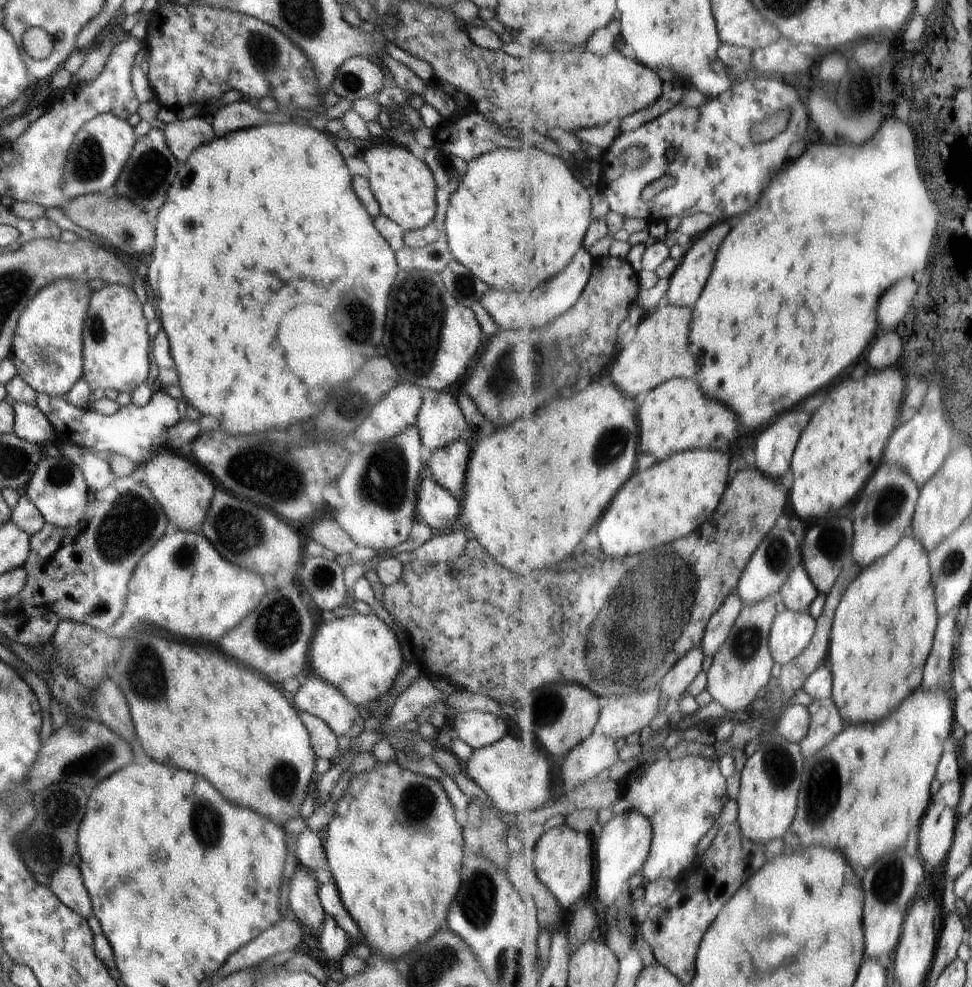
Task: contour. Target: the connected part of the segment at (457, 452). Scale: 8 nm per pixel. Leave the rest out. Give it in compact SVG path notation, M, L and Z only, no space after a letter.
M461 437L438 450L432 450L432 456L425 464L425 473L444 486L459 503L464 498L470 455L470 445L466 437Z

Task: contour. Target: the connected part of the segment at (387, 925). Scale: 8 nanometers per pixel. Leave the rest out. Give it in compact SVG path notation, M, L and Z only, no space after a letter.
M376 759L376 764L370 772L363 774L355 774L350 780L344 794L336 801L336 814L328 823L324 838L324 852L326 860L328 860L328 868L334 878L334 884L340 893L342 906L346 908L350 918L356 922L356 926L360 928L360 933L364 936L361 942L368 947L372 954L396 960L406 956L408 952L412 952L420 943L426 942L430 936L434 936L436 930L446 927L446 912L450 902L456 898L458 886L460 886L460 872L462 872L464 851L463 828L457 821L454 807L445 793L444 788L436 782L436 780L424 776L422 773L414 773L406 768L402 768L396 761L380 762Z

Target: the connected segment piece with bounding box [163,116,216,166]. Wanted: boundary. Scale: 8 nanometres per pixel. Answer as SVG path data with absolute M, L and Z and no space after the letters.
M204 116L192 117L188 120L176 119L167 124L163 133L170 152L180 166L192 156L196 148L204 146L216 136L210 119Z

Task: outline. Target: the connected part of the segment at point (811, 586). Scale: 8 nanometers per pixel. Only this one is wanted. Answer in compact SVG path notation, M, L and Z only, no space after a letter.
M799 561L787 585L782 589L779 599L783 608L796 612L810 612L810 607L819 594L819 588L812 580L807 567Z

